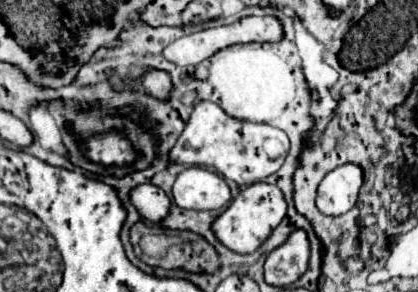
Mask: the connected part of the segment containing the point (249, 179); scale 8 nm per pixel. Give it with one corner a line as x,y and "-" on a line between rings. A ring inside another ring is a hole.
198,102
184,132
168,154
168,164
210,166
236,184
254,184
274,174
284,164
288,148
288,136
282,130
232,118
214,102

